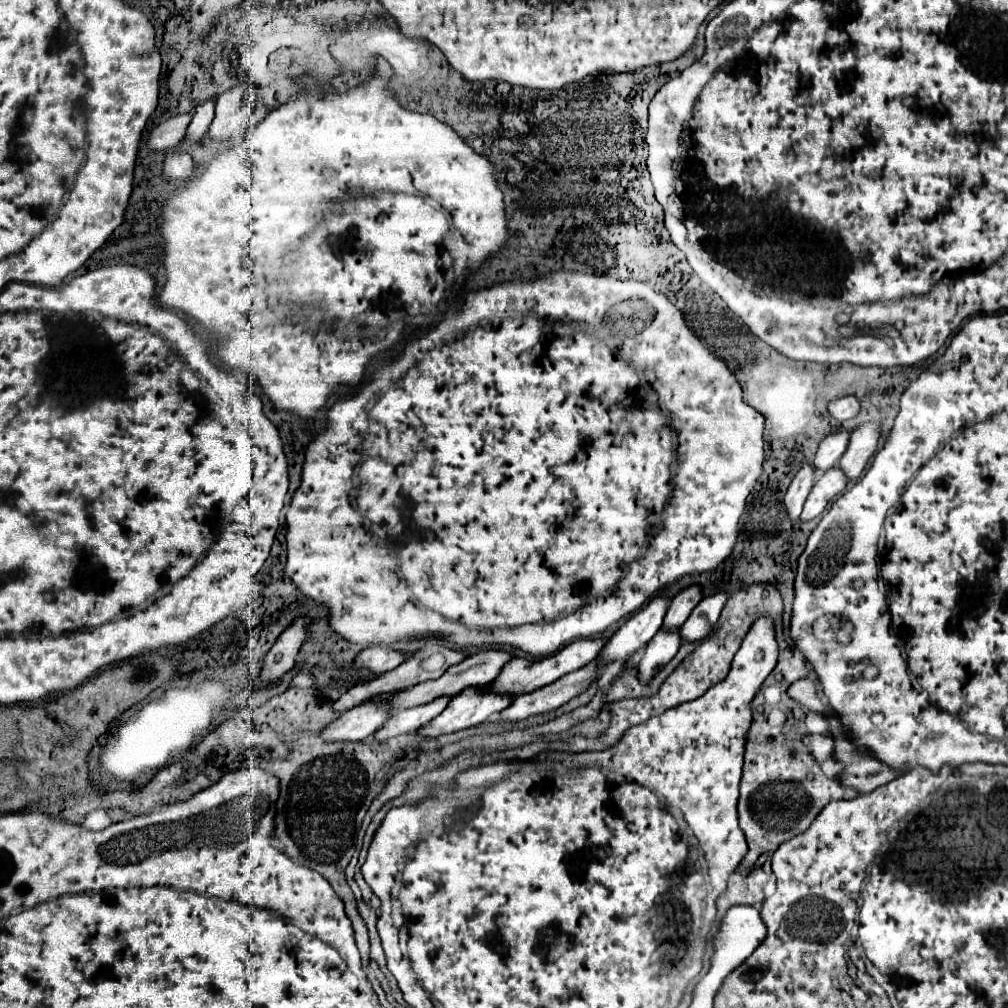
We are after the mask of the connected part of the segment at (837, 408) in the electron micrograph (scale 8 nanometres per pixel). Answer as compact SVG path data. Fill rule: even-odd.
M846 395L828 403L828 415L836 421L848 421L860 413L860 401L854 395Z

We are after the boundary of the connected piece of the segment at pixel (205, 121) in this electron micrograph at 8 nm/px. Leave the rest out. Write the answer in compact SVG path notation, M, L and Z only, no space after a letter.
M210 99L210 101L196 107L196 113L194 113L194 117L190 121L190 127L186 131L186 141L188 143L198 143L206 135L212 119L214 119L214 101Z

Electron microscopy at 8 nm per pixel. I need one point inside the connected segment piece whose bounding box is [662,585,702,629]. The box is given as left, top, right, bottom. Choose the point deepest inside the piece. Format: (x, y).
(680, 607)

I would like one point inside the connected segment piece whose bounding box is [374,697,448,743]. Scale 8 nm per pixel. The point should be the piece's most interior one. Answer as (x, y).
(402, 722)

